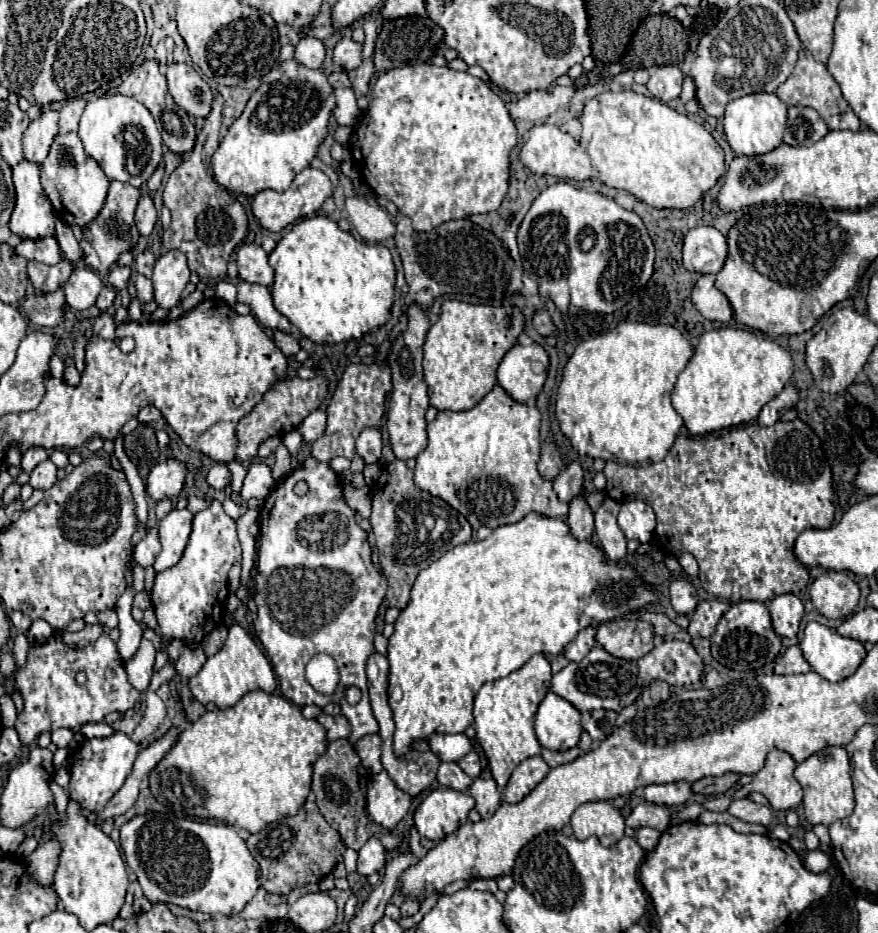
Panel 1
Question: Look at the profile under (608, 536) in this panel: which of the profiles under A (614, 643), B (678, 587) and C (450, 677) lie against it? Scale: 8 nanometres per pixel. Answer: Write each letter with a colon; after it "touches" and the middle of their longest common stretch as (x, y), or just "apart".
A: apart
B: apart
C: touches (606, 556)

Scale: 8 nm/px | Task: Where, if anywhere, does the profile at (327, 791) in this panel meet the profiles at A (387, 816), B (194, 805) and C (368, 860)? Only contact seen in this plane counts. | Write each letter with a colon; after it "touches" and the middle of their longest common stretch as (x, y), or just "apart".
A: touches (368, 813)
B: touches (314, 764)
C: touches (379, 842)

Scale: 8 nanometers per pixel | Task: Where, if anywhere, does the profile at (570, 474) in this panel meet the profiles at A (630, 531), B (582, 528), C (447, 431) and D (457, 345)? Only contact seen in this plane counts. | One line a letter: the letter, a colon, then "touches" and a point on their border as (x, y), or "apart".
A: apart
B: touches (575, 495)
C: touches (558, 494)
D: apart

